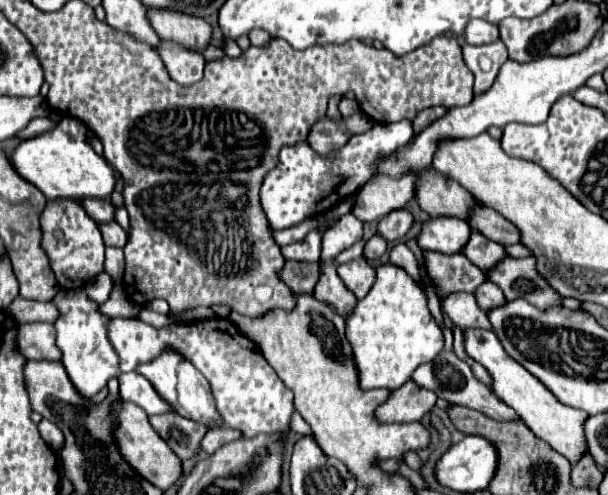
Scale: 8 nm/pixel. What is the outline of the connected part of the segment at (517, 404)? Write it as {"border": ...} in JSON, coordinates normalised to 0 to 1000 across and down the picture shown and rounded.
{"border":[[[796,665],[763,669],[763,693],[766,693],[766,713],[806,749],[813,766],[809,790],[855,838],[855,846],[875,867],[882,883],[895,887],[905,903],[911,903],[921,919],[928,919],[941,939],[947,939],[961,919],[970,915],[964,871],[961,871],[964,846],[970,842],[967,834],[921,814],[905,794],[905,786],[898,786],[898,778],[891,778],[875,754],[865,754],[859,737],[852,737],[842,721],[836,721],[836,713],[826,705],[819,681],[809,669],[796,669]]]}

